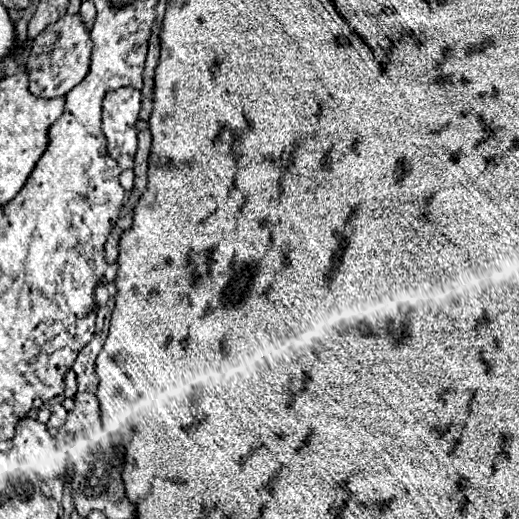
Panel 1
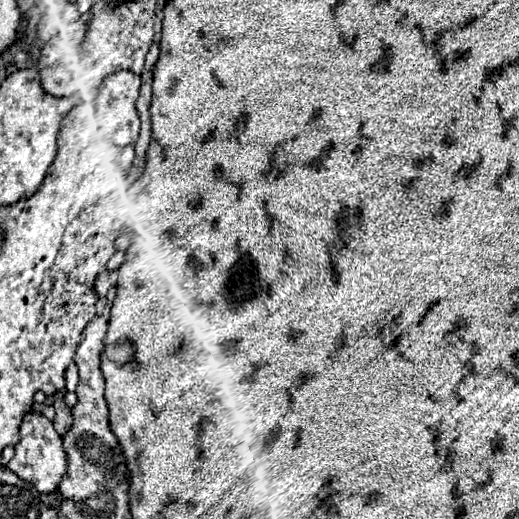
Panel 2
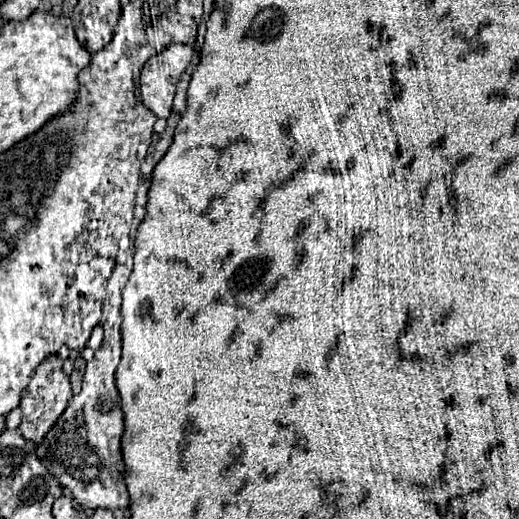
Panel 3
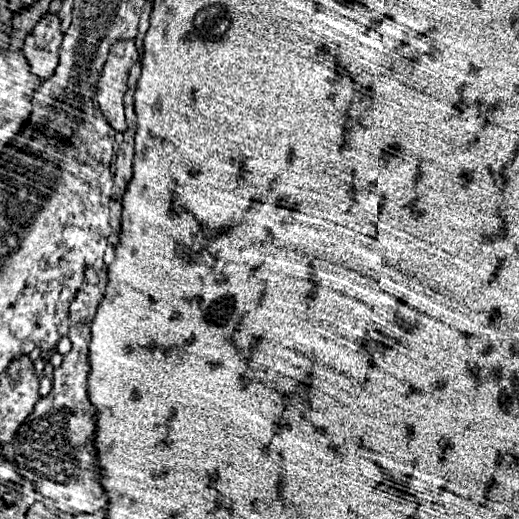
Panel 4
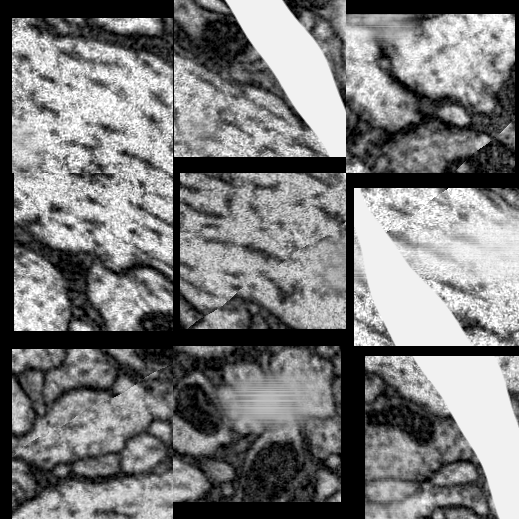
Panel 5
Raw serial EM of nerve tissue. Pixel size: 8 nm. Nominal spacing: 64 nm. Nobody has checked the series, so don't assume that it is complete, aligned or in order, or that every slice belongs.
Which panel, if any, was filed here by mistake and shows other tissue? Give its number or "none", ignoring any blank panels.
5

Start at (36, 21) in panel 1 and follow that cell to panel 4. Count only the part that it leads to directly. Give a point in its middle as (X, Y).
(25, 22)

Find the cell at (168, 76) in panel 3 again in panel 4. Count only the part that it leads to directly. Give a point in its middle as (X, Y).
(115, 81)

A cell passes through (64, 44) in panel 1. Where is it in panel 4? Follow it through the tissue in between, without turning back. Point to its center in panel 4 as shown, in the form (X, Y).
(41, 48)

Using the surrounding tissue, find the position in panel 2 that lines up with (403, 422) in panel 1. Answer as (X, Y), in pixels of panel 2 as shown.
(395, 414)

